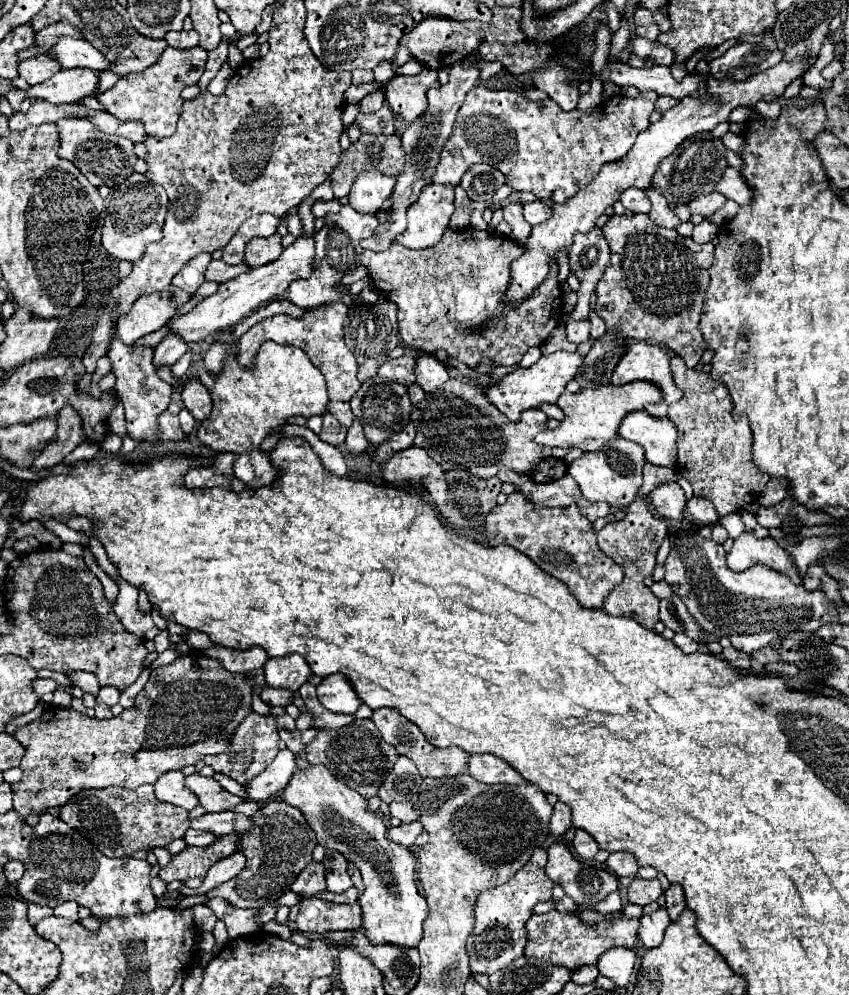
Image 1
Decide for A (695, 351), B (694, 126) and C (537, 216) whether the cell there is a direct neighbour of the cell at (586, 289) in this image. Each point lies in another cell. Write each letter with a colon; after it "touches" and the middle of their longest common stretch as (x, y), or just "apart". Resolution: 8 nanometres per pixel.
A: touches (608, 258)
B: touches (576, 234)
C: apart

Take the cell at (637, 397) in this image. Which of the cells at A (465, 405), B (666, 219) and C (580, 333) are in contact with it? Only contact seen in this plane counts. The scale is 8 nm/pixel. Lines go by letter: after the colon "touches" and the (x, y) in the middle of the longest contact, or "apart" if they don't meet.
A: touches (540, 442)
B: apart
C: apart

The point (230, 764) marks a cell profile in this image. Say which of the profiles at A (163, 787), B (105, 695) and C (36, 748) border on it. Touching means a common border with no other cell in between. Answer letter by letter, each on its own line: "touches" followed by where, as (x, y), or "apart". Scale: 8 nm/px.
A: apart
B: apart
C: touches (231, 739)

